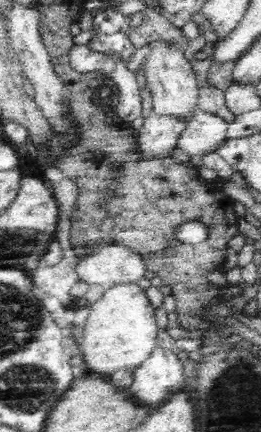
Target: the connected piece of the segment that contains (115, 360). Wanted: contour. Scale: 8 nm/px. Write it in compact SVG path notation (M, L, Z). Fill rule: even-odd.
M118 282L110 287L103 289L102 297L95 303L87 304L89 316L83 329L84 336L79 339L79 348L83 354L83 359L89 372L98 371L111 375L118 370L134 370L150 355L152 349L156 348L156 336L158 325L156 324L156 311L150 305L146 296L146 291L137 282Z

